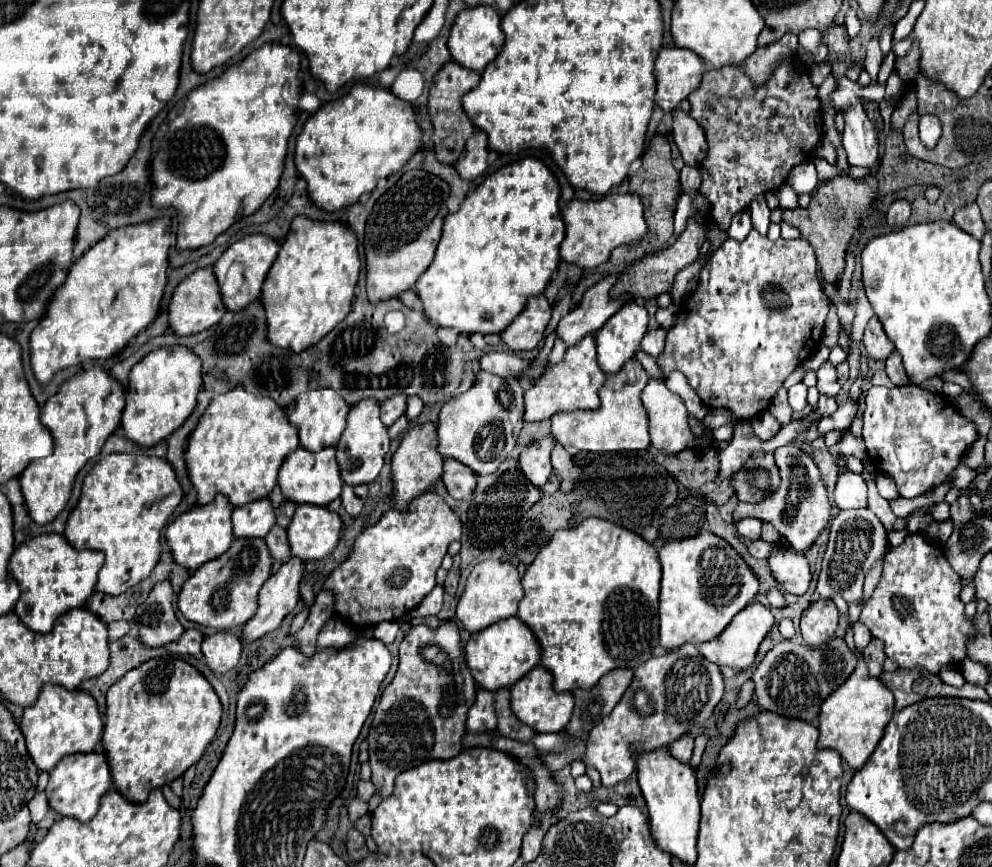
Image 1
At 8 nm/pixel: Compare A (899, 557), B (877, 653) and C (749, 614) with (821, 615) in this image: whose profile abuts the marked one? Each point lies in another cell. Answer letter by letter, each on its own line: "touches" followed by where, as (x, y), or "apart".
A: apart
B: apart
C: apart

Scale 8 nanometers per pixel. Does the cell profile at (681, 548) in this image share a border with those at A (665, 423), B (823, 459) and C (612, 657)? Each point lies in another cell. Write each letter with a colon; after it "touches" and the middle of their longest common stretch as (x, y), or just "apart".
A: apart
B: apart
C: touches (659, 593)

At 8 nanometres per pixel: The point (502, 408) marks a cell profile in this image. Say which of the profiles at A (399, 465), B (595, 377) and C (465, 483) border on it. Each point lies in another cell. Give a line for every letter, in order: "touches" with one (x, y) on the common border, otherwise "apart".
A: touches (438, 440)
B: touches (523, 404)
C: touches (462, 463)

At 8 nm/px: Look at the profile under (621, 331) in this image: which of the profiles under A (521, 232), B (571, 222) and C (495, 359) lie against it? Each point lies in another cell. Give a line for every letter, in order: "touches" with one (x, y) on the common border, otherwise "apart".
A: apart
B: apart
C: apart

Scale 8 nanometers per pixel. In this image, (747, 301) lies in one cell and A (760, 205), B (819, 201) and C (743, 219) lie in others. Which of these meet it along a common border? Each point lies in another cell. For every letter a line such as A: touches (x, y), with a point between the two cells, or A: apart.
A: touches (758, 232)
B: touches (815, 256)
C: touches (743, 239)

